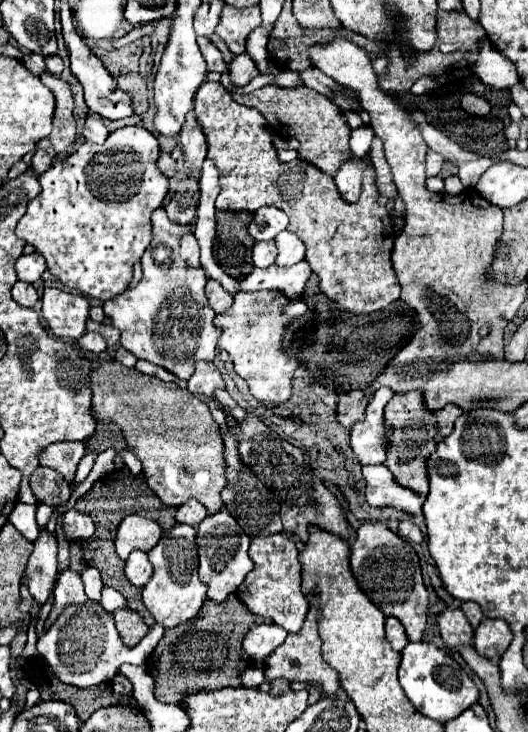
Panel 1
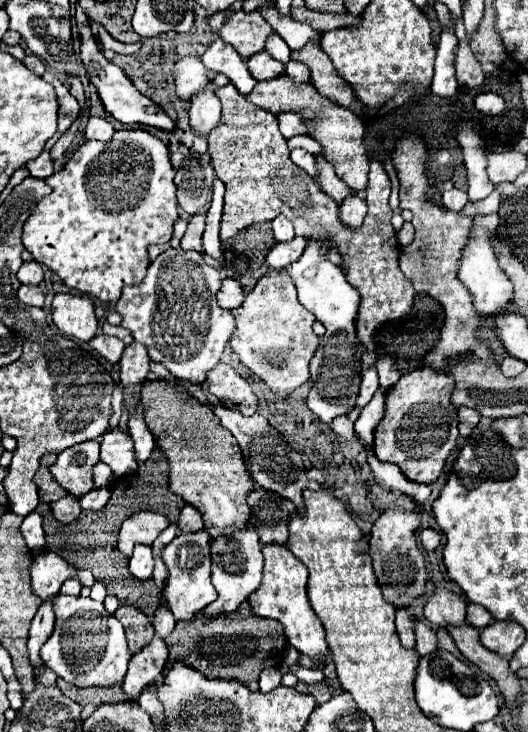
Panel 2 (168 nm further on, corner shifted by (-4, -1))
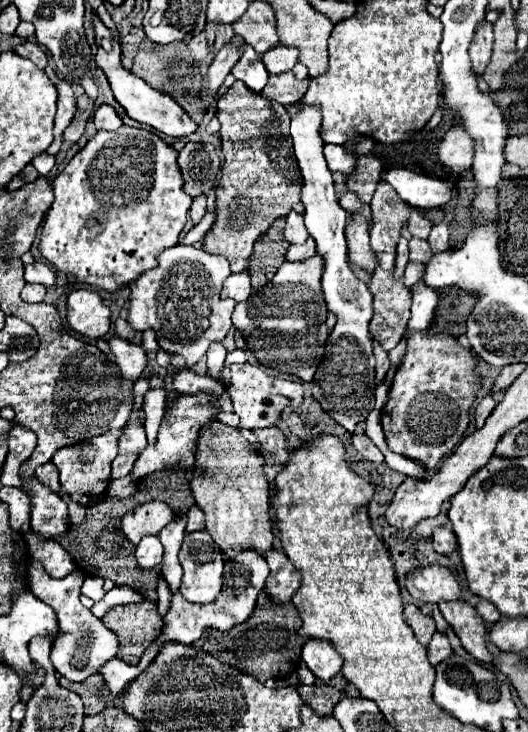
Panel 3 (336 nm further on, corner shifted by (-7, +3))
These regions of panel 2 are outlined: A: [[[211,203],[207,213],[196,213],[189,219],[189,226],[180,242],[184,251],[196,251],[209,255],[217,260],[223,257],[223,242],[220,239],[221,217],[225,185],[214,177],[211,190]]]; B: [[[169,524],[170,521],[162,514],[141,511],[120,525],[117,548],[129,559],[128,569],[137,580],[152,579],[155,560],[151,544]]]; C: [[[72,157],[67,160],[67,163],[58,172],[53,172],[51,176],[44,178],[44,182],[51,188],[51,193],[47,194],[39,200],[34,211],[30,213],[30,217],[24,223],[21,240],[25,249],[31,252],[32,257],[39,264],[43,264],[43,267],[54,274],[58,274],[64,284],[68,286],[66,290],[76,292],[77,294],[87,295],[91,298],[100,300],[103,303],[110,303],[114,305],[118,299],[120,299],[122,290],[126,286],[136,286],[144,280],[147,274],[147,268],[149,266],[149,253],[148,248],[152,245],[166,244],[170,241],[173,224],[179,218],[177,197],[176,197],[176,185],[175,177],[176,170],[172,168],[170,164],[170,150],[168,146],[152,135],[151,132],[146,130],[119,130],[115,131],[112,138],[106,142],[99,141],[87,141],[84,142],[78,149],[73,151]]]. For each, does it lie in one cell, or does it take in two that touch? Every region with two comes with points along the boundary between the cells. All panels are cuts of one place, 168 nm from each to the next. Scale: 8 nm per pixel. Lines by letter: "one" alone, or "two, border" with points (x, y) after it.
A: two, border (205, 213), (201, 237), (203, 252)
B: two, border (150, 546), (143, 543), (138, 544), (133, 549), (129, 559)
C: one

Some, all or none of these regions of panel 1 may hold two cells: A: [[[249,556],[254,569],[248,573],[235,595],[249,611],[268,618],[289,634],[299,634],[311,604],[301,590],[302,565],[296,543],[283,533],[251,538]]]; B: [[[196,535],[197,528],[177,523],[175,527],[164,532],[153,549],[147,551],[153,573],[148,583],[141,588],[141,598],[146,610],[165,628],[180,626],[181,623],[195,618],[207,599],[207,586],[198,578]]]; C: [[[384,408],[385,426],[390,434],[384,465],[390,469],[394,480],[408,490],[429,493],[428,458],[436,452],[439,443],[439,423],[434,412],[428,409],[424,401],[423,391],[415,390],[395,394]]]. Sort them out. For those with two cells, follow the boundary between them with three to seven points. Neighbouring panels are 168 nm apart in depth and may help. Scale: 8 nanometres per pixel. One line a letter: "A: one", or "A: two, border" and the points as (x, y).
A: one
B: one
C: one

